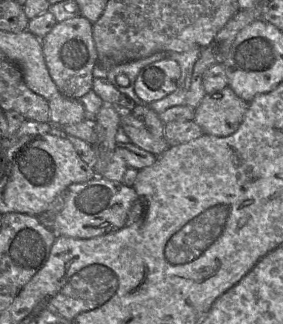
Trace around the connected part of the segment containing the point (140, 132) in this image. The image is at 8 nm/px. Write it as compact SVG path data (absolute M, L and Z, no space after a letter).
M121 112L120 127L136 146L156 155L166 151L170 143L165 137L154 136L142 120L135 118L131 112Z

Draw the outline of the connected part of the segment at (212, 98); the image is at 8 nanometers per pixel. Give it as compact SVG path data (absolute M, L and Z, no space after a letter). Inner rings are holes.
M227 86L203 97L195 109L194 121L206 134L226 137L238 130L248 104Z

